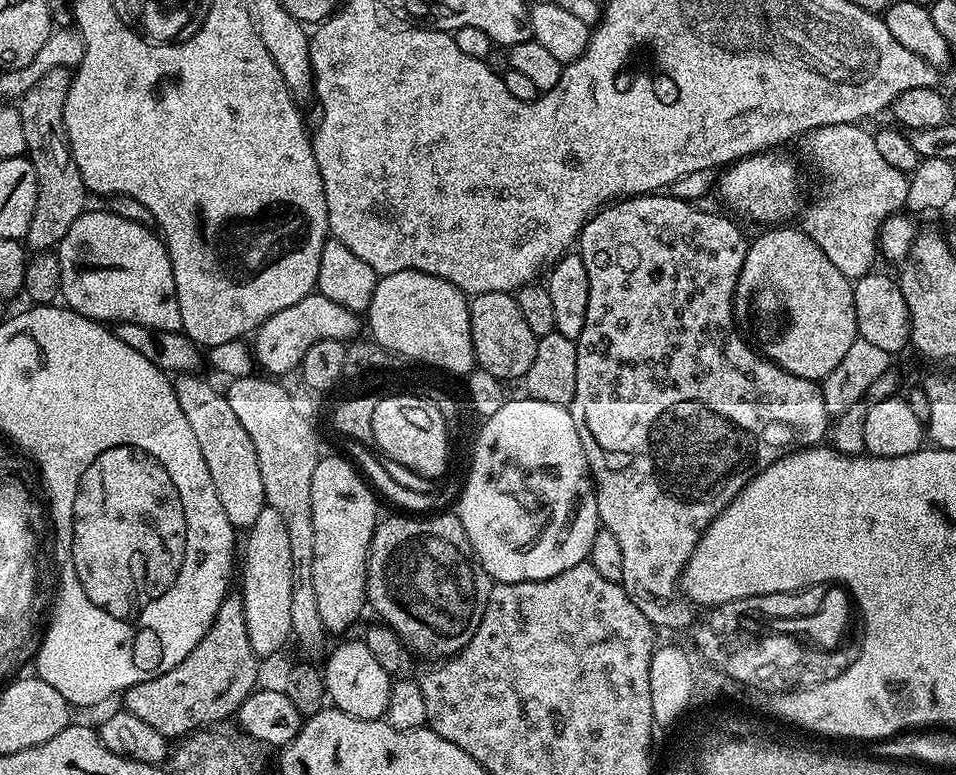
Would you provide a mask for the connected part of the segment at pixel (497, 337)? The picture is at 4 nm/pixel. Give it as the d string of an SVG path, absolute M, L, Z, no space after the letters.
M487 292L471 297L470 334L474 342L474 354L479 368L486 374L494 374L502 382L519 381L530 370L534 363L538 337L530 330L522 310L518 310L515 295L510 292Z

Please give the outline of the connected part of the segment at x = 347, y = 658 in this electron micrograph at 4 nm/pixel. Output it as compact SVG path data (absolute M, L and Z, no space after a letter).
M363 639L348 640L340 644L322 664L324 690L335 708L363 720L378 720L387 713L393 677L366 650Z

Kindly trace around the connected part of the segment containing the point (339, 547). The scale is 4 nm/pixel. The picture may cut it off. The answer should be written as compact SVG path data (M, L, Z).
M321 455L310 482L310 506L314 514L314 595L318 597L318 614L322 614L322 622L329 633L346 631L359 618L360 611L366 608L368 555L378 523L376 500L377 493L351 459Z

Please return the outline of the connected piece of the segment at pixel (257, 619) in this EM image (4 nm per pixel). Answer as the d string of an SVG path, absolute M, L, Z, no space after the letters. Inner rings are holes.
M264 507L262 514L254 518L254 522L246 529L248 545L242 548L242 564L244 560L244 609L246 610L246 628L250 634L250 646L258 658L272 656L292 636L290 626L290 593L294 591L294 562L290 562L290 534L286 531L286 522L282 522L282 514L278 510Z

